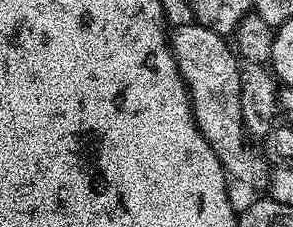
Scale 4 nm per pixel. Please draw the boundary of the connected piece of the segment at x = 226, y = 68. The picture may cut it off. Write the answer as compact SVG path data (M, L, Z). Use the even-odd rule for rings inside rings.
M190 23L172 30L169 48L177 60L177 69L189 91L189 104L193 106L193 118L199 131L215 155L219 155L226 174L234 182L242 181L253 189L264 190L271 172L270 162L260 148L247 140L243 115L241 114L241 71L234 46L206 25Z

